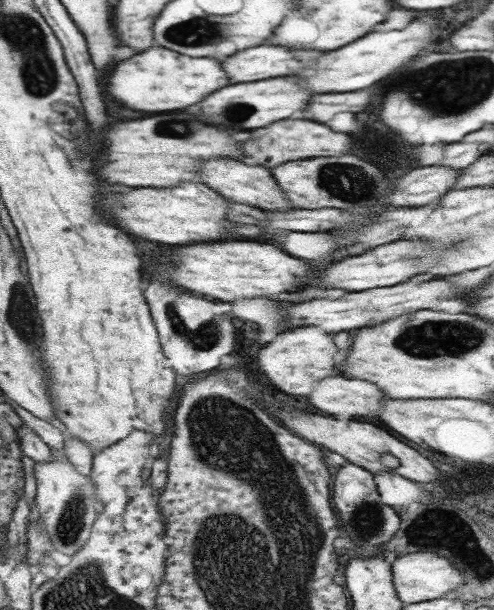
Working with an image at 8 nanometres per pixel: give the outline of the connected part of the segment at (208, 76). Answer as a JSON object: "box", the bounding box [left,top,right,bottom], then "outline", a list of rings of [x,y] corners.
{"box":[104,46,228,112],"outline":[[[152,46],[118,62],[118,68],[114,68],[114,76],[106,76],[104,82],[104,90],[112,100],[118,100],[118,104],[126,104],[126,108],[140,112],[166,112],[186,108],[190,104],[196,104],[210,92],[228,86],[226,74],[216,60],[182,56],[160,46]]]}

